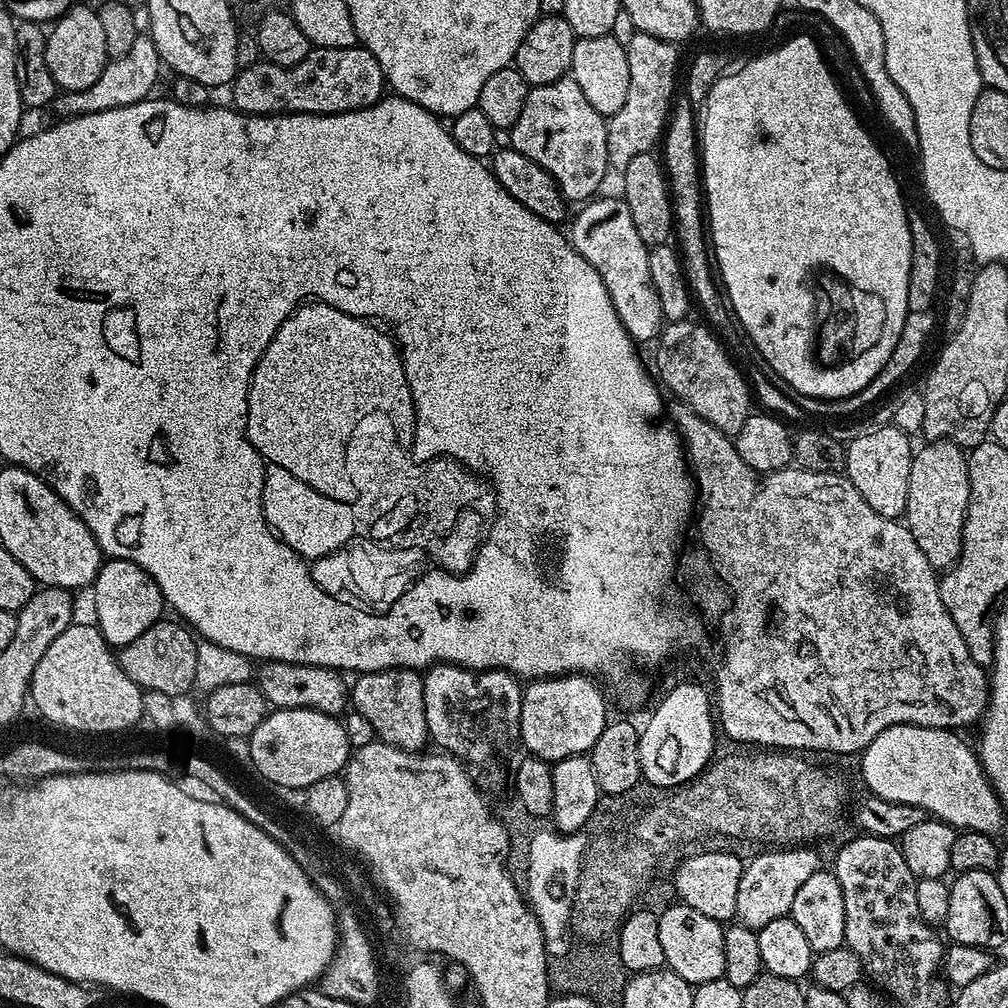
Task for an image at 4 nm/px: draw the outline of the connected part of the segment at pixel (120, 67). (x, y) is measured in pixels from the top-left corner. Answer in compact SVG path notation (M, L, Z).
M137 35L134 46L126 50L126 54L113 56L104 65L102 74L86 90L77 92L64 92L55 101L54 108L60 111L61 117L81 116L82 114L94 114L102 110L114 110L122 106L130 106L134 102L142 102L153 95L156 83L160 80L160 68L162 61L158 50L154 46L151 35Z

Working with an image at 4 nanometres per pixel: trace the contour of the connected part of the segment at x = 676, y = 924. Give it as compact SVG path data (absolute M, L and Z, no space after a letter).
M673 902L664 913L660 912L658 917L658 940L662 942L664 963L669 972L678 974L678 978L693 986L724 979L726 942L725 925L721 921L706 918L706 914L694 910L694 906L679 902Z

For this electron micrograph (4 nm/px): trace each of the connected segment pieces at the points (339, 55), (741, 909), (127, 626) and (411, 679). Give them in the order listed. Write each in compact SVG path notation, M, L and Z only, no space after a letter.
M363 46L313 47L298 66L287 68L257 62L248 68L240 68L230 91L236 111L250 116L274 116L281 112L313 112L325 116L374 106L385 95L386 81L382 66L378 66L378 58Z
M808 846L779 848L777 852L763 852L751 857L744 864L744 873L738 882L735 919L747 928L758 930L774 922L774 918L789 915L802 882L806 882L806 878L810 878L810 874L817 872L820 866L815 852L810 848Z
M105 559L101 563L100 573L90 585L91 592L92 604L96 607L94 623L106 638L106 642L116 650L146 634L146 630L157 624L166 612L164 595L162 590L158 590L158 582L134 562Z
M391 668L381 672L361 672L350 684L350 704L358 713L371 722L377 737L385 744L393 744L407 752L420 752L423 744L429 743L428 727L426 726L426 702L424 701L424 678L414 668Z

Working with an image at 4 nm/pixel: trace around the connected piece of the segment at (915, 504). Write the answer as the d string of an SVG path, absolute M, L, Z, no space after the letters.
M934 440L925 443L925 448L915 453L910 470L910 490L906 494L906 510L903 519L908 525L914 542L926 554L926 562L937 570L947 570L958 562L964 537L964 523L968 517L970 502L970 478L968 477L968 458L965 449L953 440Z

